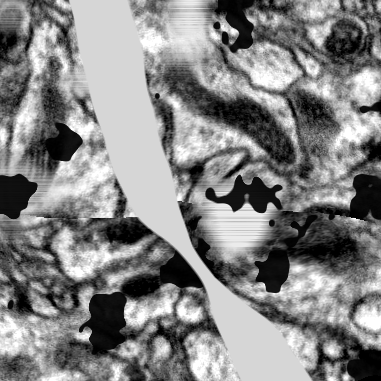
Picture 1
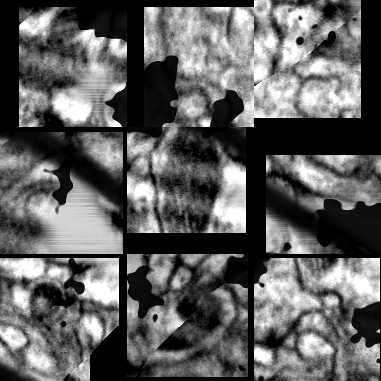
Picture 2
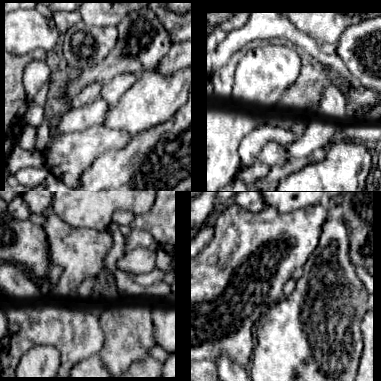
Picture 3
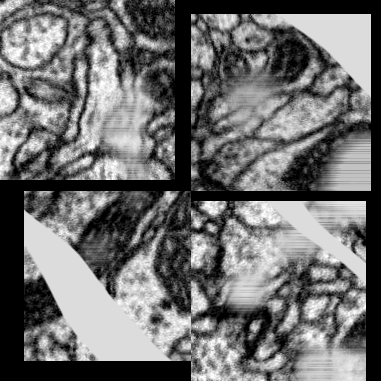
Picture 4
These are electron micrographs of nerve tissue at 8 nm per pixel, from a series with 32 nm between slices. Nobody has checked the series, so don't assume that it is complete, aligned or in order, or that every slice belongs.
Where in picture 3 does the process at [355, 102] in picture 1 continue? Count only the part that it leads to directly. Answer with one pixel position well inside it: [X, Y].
[66, 157]

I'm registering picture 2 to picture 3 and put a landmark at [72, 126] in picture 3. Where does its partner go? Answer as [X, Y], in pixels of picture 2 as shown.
[53, 372]

